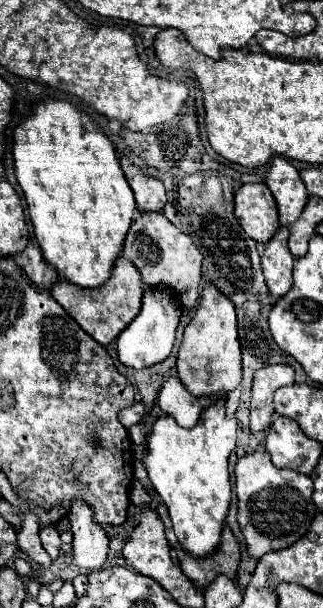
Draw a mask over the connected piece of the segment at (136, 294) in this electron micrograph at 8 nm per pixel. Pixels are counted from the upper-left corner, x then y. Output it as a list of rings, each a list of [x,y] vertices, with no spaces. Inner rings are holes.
[[[124,256],[118,258],[110,280],[100,288],[86,290],[86,288],[72,286],[70,282],[58,282],[52,286],[54,300],[80,324],[84,332],[88,332],[102,346],[108,346],[110,342],[114,342],[118,334],[138,316],[142,306],[142,294],[144,294],[144,288],[140,284],[140,274],[136,266]]]

